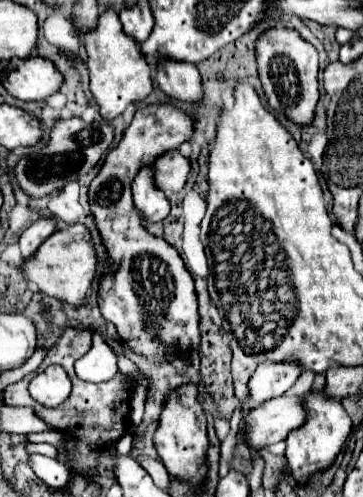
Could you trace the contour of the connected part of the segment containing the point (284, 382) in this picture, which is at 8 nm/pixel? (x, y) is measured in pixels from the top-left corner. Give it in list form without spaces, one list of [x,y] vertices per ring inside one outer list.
[[[264,363],[258,365],[248,381],[248,395],[252,405],[284,395],[300,375],[300,367],[292,363]]]

